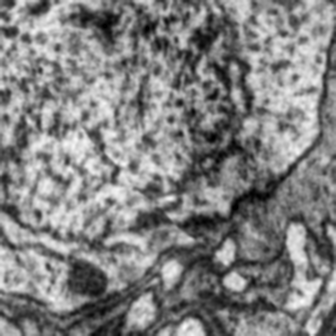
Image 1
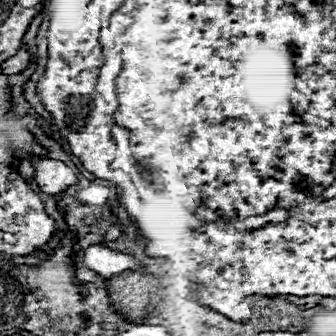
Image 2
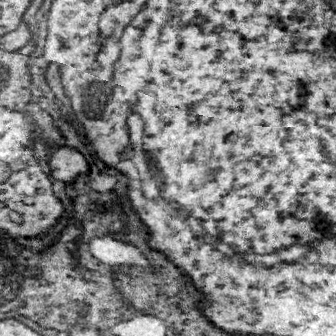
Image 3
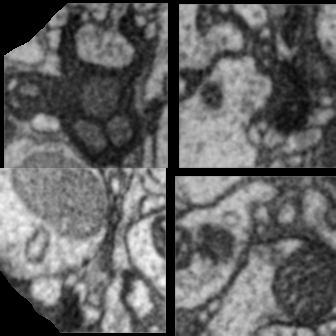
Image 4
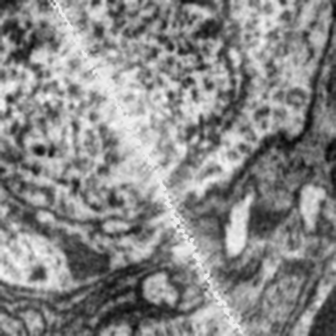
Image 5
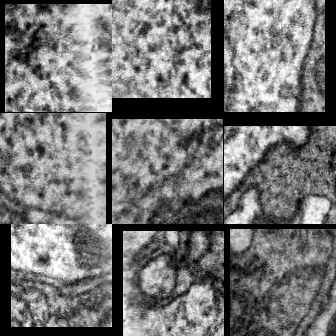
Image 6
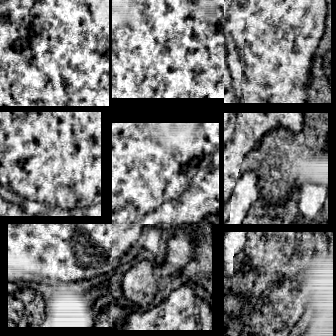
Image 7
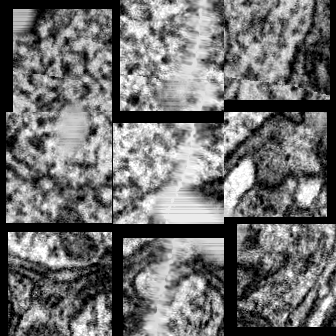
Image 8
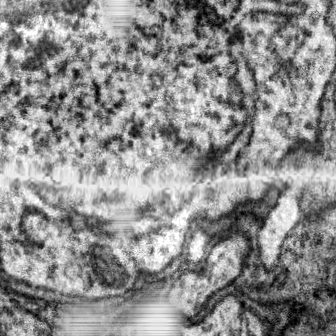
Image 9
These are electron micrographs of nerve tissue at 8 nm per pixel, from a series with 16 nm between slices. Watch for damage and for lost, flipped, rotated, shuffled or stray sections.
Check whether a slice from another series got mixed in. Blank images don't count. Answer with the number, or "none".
4

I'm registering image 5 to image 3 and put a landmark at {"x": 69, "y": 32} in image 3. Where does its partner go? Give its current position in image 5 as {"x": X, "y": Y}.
{"x": 26, "y": 265}

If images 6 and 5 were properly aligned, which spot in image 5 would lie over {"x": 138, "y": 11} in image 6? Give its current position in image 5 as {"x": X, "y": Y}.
{"x": 147, "y": 37}

